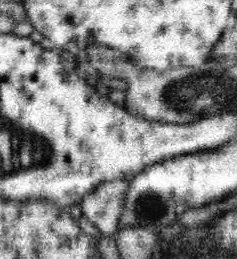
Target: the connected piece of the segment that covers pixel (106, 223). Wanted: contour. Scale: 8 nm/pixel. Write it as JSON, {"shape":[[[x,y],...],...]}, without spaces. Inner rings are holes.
{"shape":[[[130,178],[102,182],[81,199],[81,211],[102,233],[102,238],[117,240],[118,223]]]}

